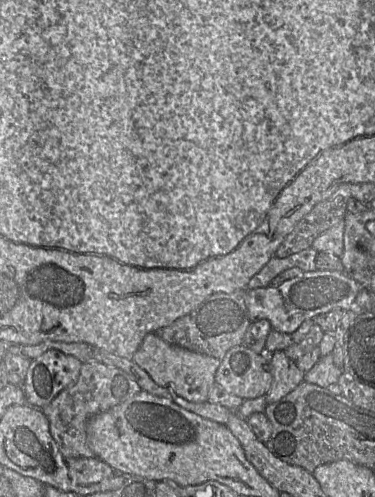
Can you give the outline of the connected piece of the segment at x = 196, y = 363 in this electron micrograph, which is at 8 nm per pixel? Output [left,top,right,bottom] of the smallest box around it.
[132,333,221,403]

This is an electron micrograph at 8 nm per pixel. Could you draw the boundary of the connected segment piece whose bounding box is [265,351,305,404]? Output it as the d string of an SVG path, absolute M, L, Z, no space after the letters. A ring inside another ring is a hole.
M275 351L271 357L272 386L265 395L267 404L279 401L301 382L305 373L302 372L295 361L289 359L284 351Z

